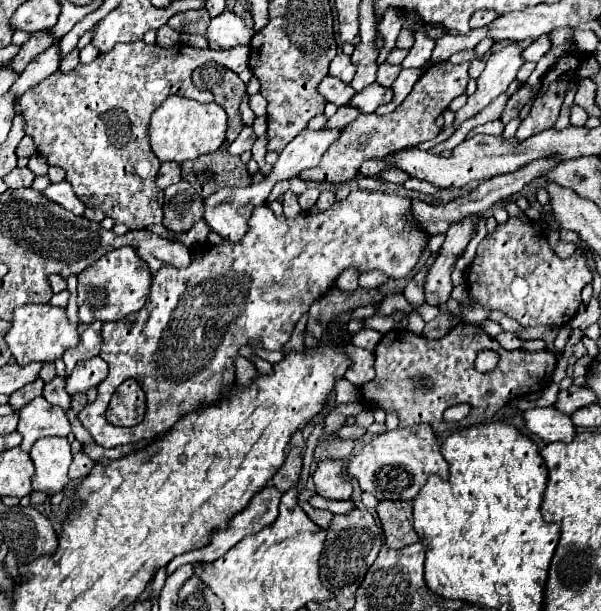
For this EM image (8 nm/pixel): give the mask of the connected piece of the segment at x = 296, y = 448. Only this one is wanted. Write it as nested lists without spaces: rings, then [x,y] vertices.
[[[298,430],[296,434],[292,434],[292,440],[288,442],[288,452],[286,452],[286,460],[284,464],[276,470],[272,484],[280,490],[286,492],[290,486],[294,486],[300,478],[300,470],[302,470],[302,450],[304,450],[304,438],[302,432]]]

